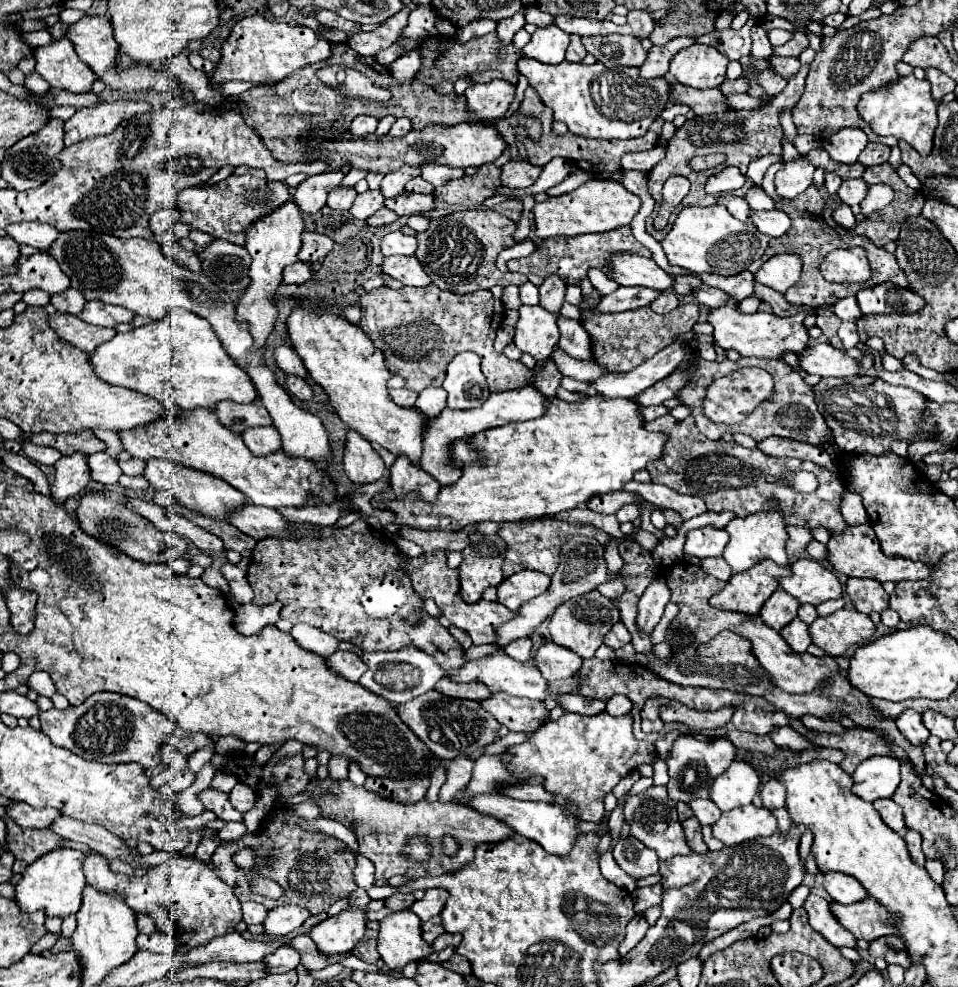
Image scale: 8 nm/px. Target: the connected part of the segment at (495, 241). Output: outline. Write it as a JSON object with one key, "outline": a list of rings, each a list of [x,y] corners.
{"outline":[[[455,211],[447,217],[433,219],[425,233],[417,235],[419,249],[415,257],[435,285],[451,293],[471,293],[475,289],[491,289],[493,285],[523,285],[525,275],[501,273],[495,267],[499,251],[511,247],[515,223],[495,211]]]}

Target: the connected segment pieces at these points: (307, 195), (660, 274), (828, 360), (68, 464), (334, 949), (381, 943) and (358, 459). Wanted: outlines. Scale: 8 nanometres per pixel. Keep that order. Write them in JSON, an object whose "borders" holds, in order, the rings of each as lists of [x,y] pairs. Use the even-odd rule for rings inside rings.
{"borders":[[[[343,165],[339,171],[329,171],[329,173],[321,173],[321,175],[311,175],[307,177],[303,183],[299,183],[299,187],[293,193],[293,201],[295,205],[303,211],[303,213],[317,213],[325,201],[331,189],[335,189],[345,173],[349,171],[351,165]]],[[[613,253],[609,257],[611,279],[619,285],[643,285],[655,291],[671,289],[671,275],[665,273],[653,259],[633,253]]],[[[819,343],[807,347],[799,353],[799,367],[809,375],[819,377],[851,377],[859,375],[859,365],[855,359],[847,357],[843,351],[831,347],[829,343]]],[[[75,451],[71,455],[63,455],[55,463],[55,483],[51,485],[53,499],[63,503],[69,497],[77,495],[83,487],[89,483],[89,465],[87,465],[87,455],[81,451]]],[[[349,907],[343,913],[315,925],[309,931],[309,937],[315,941],[317,949],[323,955],[349,953],[365,935],[365,929],[367,929],[365,913],[367,913],[365,909]]],[[[409,909],[381,919],[377,951],[389,969],[403,969],[411,961],[421,961],[433,953],[421,937],[421,921]]],[[[353,429],[347,431],[343,469],[353,483],[375,483],[375,477],[385,475],[385,463],[379,453]]]]}

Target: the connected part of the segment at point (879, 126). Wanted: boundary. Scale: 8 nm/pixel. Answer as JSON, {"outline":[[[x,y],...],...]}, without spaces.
{"outline":[[[913,75],[899,77],[895,83],[887,83],[873,93],[861,95],[857,103],[859,115],[871,125],[877,135],[893,135],[901,141],[913,145],[921,155],[929,155],[933,149],[933,131],[937,127],[937,103],[931,97],[931,87],[923,79],[915,79]]]}

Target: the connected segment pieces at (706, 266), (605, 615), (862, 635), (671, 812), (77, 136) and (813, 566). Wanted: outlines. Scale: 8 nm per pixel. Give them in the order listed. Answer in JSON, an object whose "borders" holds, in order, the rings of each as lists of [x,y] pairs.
{"borders":[[[[711,205],[711,207],[685,207],[671,231],[667,233],[667,237],[661,241],[661,247],[669,259],[671,265],[677,265],[677,267],[683,267],[691,273],[717,273],[717,275],[723,275],[723,277],[731,277],[731,275],[737,275],[741,271],[745,271],[753,261],[757,261],[765,249],[767,249],[767,243],[771,239],[767,239],[767,235],[759,233],[757,235],[757,229],[753,223],[743,223],[739,219],[735,219],[725,207],[721,205]]],[[[589,591],[587,595],[575,597],[575,599],[563,603],[563,605],[559,605],[557,611],[553,613],[551,621],[549,621],[549,631],[551,631],[553,643],[577,653],[583,659],[589,659],[603,645],[605,633],[619,619],[621,619],[621,615],[619,615],[619,607],[615,605],[615,601],[603,597],[599,591]]],[[[839,609],[829,617],[817,617],[809,625],[813,645],[825,649],[831,657],[839,657],[849,647],[871,641],[873,633],[873,621],[855,609]]],[[[651,785],[647,791],[639,795],[625,795],[623,799],[623,821],[629,823],[629,835],[639,839],[649,849],[657,851],[659,859],[671,859],[675,855],[689,855],[691,849],[683,839],[683,829],[677,819],[677,811],[671,805],[673,799],[667,797],[665,787]]],[[[119,99],[119,101],[79,109],[69,121],[65,121],[65,145],[69,147],[89,137],[107,135],[123,119],[129,119],[137,113],[147,113],[147,111],[151,111],[151,105],[135,99]]],[[[799,559],[791,565],[791,571],[789,577],[779,579],[779,587],[799,599],[799,603],[819,605],[843,595],[843,585],[837,575],[815,559]]]]}

